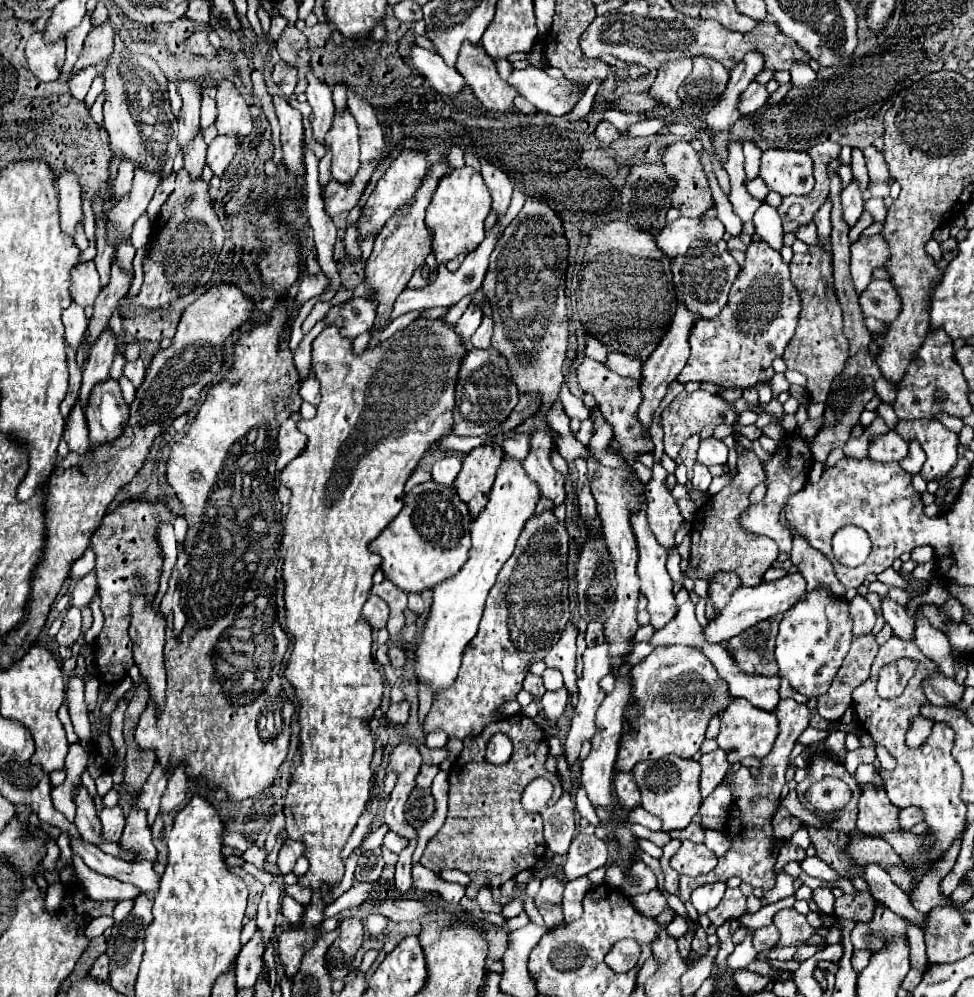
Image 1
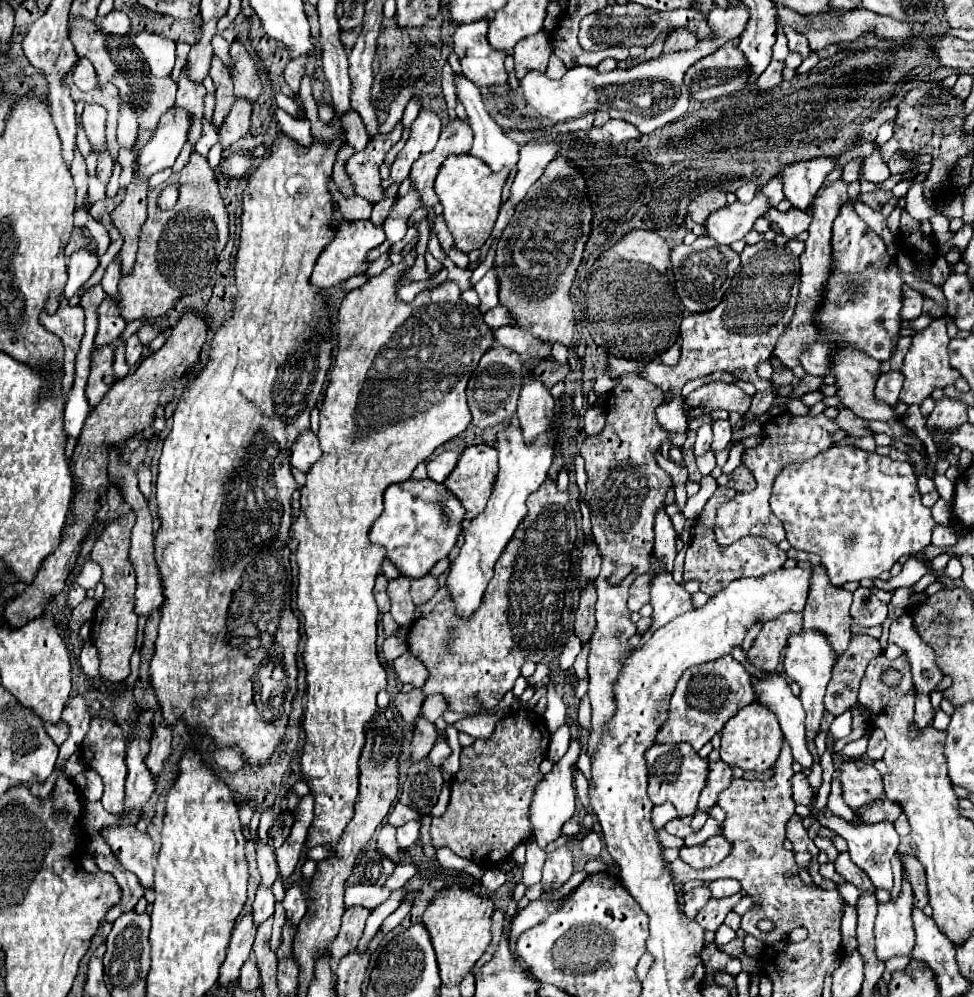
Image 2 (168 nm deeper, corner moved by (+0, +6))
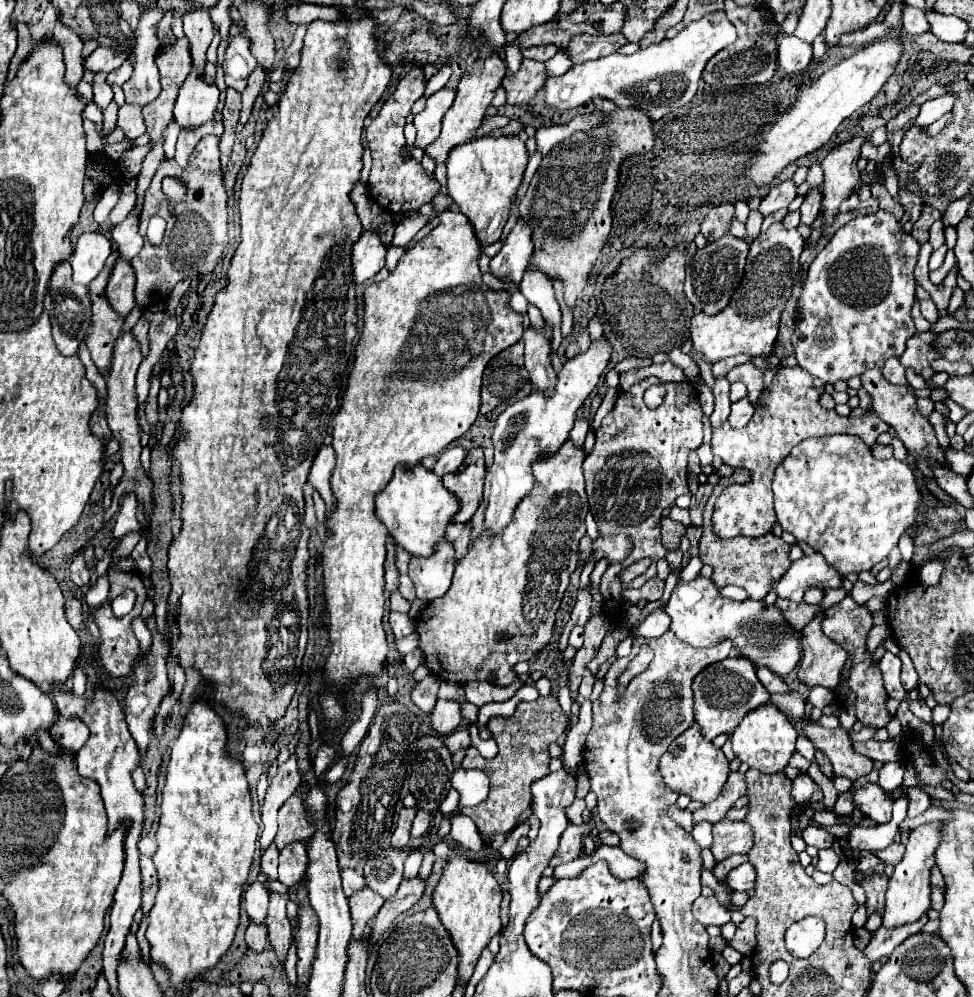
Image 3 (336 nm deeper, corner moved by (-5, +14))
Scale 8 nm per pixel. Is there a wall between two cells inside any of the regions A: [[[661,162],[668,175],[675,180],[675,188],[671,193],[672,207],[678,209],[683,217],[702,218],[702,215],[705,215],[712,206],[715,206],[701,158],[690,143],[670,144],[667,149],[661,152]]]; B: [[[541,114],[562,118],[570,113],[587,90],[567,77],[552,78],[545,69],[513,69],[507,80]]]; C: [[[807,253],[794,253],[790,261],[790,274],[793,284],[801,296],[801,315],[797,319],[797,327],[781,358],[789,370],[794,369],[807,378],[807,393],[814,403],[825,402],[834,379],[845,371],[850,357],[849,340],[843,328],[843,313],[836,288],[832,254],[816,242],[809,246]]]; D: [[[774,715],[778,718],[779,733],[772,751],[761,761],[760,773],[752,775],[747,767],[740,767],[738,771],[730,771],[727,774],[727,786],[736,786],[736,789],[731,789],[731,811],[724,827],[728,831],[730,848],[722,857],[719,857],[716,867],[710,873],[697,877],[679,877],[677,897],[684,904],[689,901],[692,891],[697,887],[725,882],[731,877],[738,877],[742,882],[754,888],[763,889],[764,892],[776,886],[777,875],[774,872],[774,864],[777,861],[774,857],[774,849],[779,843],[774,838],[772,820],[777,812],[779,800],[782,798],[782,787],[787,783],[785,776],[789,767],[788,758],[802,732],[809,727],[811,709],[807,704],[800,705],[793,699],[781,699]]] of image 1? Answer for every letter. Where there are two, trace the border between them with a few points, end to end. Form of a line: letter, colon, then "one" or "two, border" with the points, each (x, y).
A: one
B: one
C: one
D: one

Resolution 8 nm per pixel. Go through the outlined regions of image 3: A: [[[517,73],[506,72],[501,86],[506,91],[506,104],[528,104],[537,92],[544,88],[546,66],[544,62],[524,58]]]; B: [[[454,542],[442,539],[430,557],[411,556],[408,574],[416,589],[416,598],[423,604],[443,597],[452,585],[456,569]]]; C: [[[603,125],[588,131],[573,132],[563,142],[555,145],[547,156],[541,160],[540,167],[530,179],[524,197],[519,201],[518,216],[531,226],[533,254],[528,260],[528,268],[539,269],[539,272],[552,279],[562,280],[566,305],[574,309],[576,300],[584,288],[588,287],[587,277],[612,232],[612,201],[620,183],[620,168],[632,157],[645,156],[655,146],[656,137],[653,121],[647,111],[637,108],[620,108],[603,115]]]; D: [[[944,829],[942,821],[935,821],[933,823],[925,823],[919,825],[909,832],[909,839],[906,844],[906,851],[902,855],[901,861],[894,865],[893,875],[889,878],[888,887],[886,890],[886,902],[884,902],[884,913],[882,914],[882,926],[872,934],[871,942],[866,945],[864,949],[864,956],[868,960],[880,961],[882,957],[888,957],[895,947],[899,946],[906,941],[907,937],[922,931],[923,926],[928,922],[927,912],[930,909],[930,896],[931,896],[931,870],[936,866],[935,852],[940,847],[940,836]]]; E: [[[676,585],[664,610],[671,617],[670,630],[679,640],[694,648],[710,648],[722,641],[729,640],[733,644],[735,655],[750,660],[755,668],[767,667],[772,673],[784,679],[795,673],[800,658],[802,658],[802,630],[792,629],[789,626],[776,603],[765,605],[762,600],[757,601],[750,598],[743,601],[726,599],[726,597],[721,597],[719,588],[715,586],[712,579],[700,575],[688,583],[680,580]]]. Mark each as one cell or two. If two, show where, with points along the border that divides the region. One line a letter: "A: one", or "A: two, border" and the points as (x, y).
A: one
B: one
C: one
D: two, border (926, 912), (912, 923), (907, 923), (900, 927), (886, 928), (881, 926)
E: one

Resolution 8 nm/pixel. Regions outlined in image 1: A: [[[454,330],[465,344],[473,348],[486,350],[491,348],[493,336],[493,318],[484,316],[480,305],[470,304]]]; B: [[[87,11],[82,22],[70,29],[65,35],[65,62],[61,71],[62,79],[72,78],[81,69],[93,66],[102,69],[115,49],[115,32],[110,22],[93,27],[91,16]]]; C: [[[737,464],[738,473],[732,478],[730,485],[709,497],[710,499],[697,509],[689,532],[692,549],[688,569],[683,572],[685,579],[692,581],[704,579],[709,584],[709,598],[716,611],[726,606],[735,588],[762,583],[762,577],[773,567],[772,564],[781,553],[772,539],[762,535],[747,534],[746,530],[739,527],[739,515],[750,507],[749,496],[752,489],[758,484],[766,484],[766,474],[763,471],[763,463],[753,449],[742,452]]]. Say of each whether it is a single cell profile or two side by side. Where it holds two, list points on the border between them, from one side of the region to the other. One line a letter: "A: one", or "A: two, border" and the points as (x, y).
A: two, border (483, 315), (481, 322), (469, 339), (470, 344)
B: two, border (93, 27), (82, 43), (77, 59), (67, 75), (68, 78)
C: two, border (709, 584), (719, 571), (733, 572), (741, 584)

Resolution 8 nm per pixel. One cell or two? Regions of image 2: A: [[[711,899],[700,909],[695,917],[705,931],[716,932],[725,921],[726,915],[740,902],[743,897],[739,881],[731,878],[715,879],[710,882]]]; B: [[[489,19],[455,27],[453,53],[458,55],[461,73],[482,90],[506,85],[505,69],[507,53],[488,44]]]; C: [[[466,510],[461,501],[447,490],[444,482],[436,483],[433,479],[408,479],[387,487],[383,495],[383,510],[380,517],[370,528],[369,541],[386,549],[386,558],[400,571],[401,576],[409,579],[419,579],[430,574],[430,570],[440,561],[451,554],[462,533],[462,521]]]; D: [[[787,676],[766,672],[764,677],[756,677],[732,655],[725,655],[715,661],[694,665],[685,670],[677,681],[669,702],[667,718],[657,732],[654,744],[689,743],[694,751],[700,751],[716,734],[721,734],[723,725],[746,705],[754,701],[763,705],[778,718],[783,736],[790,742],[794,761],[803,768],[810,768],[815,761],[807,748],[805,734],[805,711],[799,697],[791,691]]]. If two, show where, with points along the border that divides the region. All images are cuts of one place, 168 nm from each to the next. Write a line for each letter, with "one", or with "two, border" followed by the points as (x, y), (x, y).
A: two, border (741, 891), (725, 897), (711, 898)
B: one
C: one
D: two, border (751, 675), (750, 681), (757, 700)

